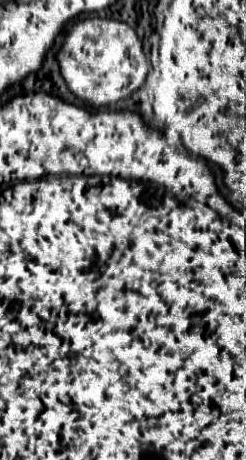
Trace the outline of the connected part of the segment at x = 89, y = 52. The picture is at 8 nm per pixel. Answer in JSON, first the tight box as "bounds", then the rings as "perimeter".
{"bounds":[58,17,150,109],"perimeter":[[[100,17],[84,19],[70,29],[58,55],[58,63],[68,89],[94,109],[106,109],[130,97],[144,85],[150,73],[150,63],[134,29],[122,21]]]}

